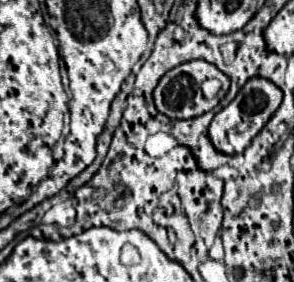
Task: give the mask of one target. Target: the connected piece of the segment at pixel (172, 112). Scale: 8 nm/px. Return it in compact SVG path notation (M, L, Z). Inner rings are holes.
M187 61L187 63L181 63L179 67L173 67L159 79L159 83L153 91L153 101L155 101L157 111L169 119L193 119L193 117L199 117L199 115L211 111L219 103L219 97L215 97L213 101L207 101L201 93L201 83L205 79L213 79L213 77L223 83L221 91L229 89L229 79L215 65L211 65L207 61Z

